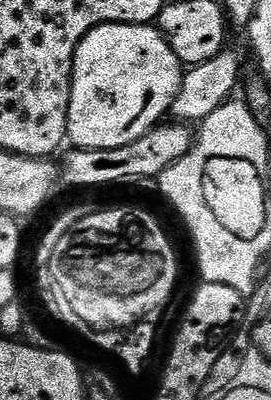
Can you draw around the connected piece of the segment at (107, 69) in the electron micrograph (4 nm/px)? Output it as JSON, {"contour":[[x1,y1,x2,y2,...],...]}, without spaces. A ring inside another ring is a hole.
{"contour":[[105,23,89,31,74,54,66,138,84,151,120,149,167,118,182,87,184,65,154,25]]}

